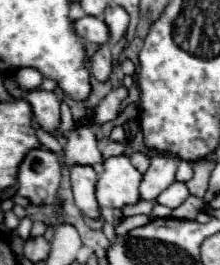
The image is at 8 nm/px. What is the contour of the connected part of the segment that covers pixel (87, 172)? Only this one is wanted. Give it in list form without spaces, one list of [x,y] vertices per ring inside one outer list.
[[[76,165],[70,169],[72,177],[72,191],[74,191],[74,203],[76,207],[90,219],[100,217],[100,207],[94,195],[94,183],[98,181],[98,175],[94,173],[92,167],[82,167]]]

